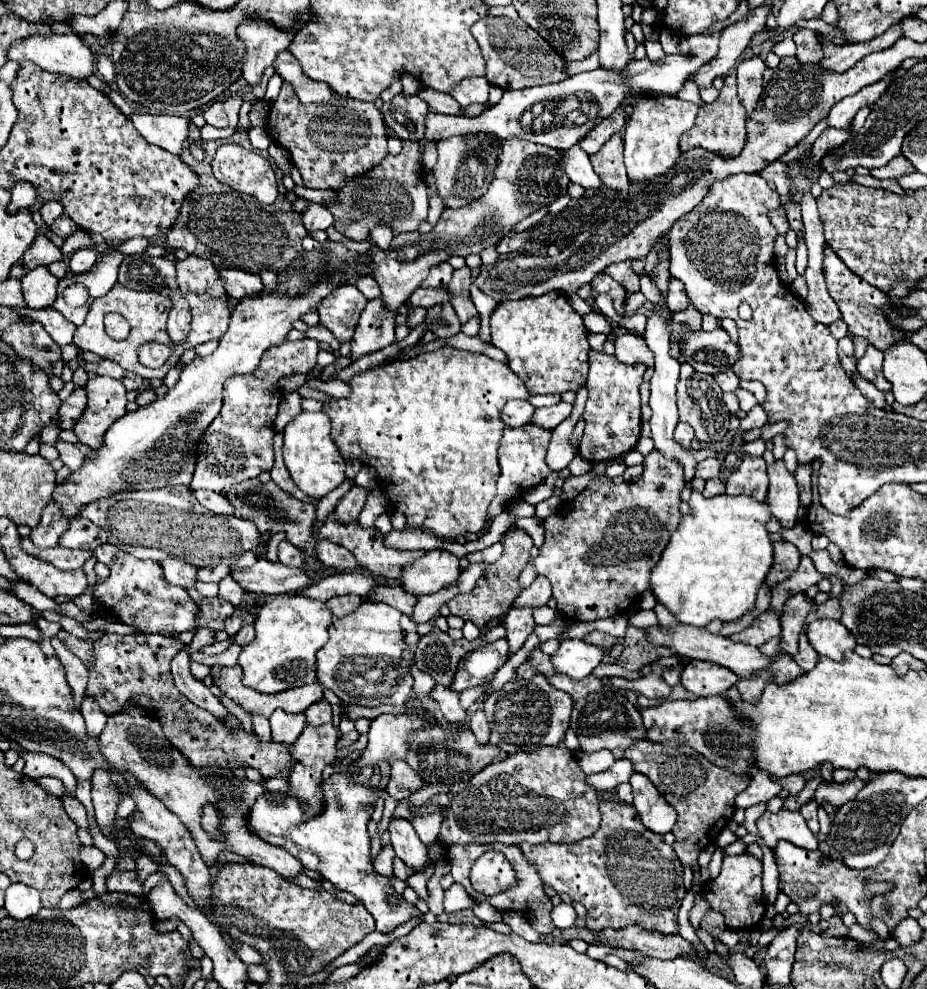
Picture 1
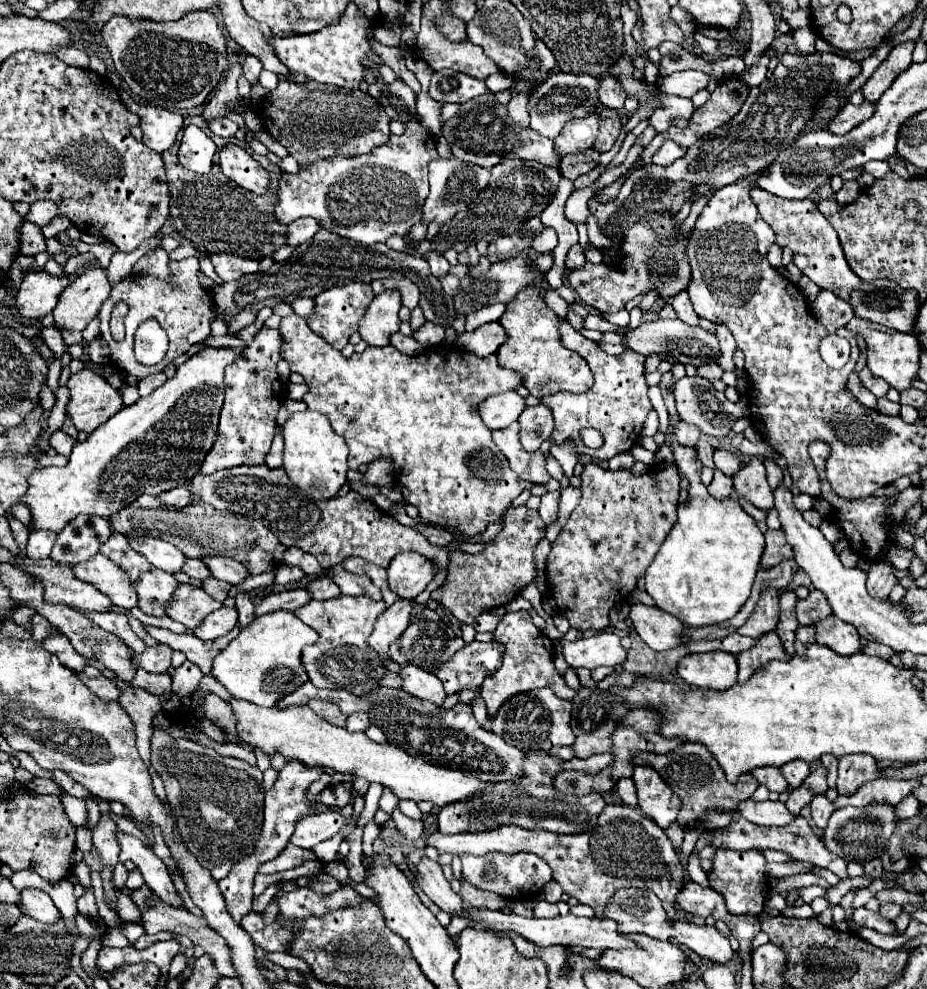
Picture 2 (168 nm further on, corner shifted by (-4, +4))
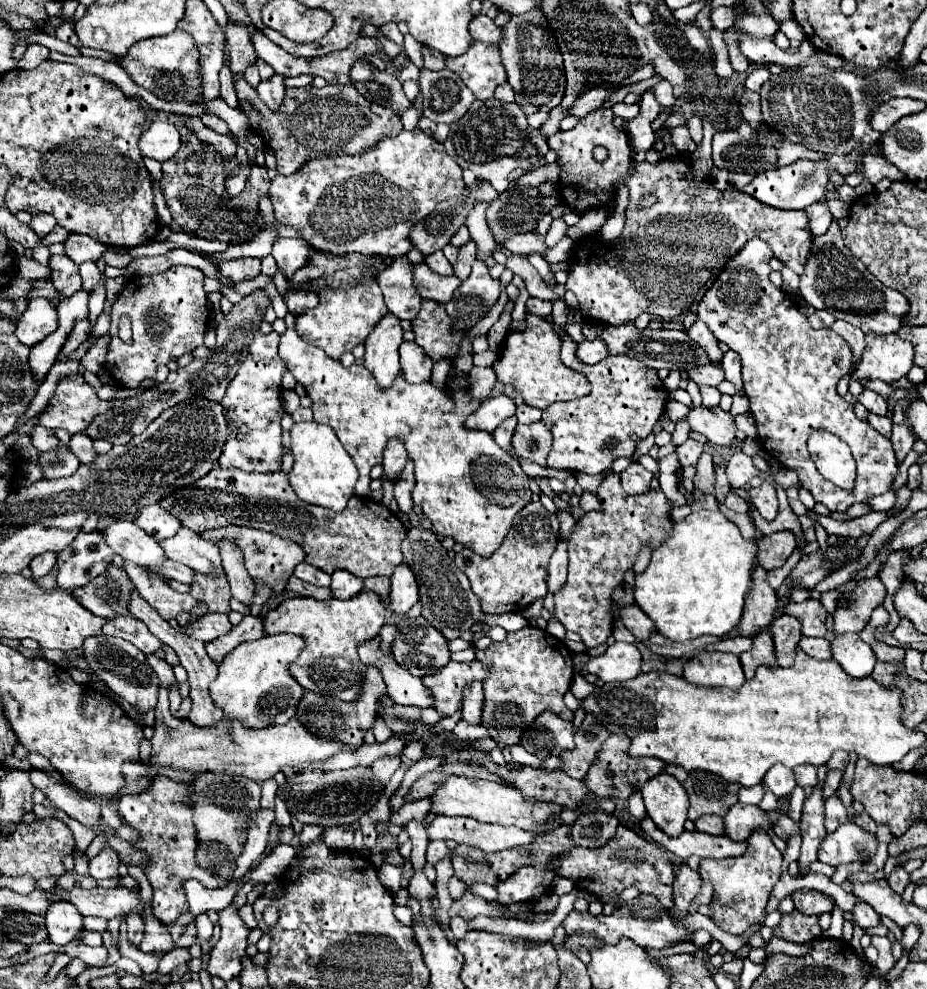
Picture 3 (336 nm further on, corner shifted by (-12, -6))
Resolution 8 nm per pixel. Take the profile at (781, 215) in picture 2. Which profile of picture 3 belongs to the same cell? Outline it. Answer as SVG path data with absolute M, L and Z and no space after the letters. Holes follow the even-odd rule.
M597 109L589 115L581 117L579 123L569 131L559 131L551 137L547 137L547 145L557 153L557 165L561 167L559 177L559 193L567 207L571 207L573 213L583 215L589 209L603 207L609 215L615 211L615 191L625 185L629 189L629 207L625 211L625 229L617 237L613 245L601 245L599 239L583 239L577 243L577 249L573 251L573 267L569 271L569 279L565 283L565 289L573 291L579 301L579 313L587 321L601 321L605 325L625 325L633 323L641 313L649 313L657 319L671 321L681 313L691 311L701 297L709 291L709 285L715 283L719 273L725 269L725 263L733 253L741 251L745 241L759 237L763 239L771 251L773 257L779 259L785 267L793 269L797 275L803 273L805 261L811 251L811 233L809 233L809 219L805 211L781 211L773 209L769 205L759 203L757 199L727 187L725 191L715 189L709 183L709 177L703 179L699 187L695 187L695 175L691 169L691 157L667 157L659 159L657 163L635 163L631 159L631 145L627 131L615 129L613 123L613 111L611 109ZM597 145L605 145L609 151L607 161L597 163L593 159L593 149ZM653 191L657 195L657 203L647 209L637 209L639 199ZM637 243L641 243L641 253L637 251Z

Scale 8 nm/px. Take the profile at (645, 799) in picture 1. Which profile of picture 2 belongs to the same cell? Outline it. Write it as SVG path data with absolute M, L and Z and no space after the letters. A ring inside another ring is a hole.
M635 767L633 781L637 787L641 811L661 829L667 829L679 815L681 799L657 775L657 771L653 771L653 767Z

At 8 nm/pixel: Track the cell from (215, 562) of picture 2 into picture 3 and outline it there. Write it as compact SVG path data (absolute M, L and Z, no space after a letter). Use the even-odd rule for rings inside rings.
M179 529L177 535L159 541L159 545L169 559L183 563L197 573L223 573L217 545L201 539L191 529Z

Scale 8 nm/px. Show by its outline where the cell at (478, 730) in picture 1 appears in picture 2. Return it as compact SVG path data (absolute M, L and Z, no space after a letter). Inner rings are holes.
M477 697L477 699L471 703L471 709L473 709L473 715L475 715L475 719L477 719L481 725L485 725L485 723L489 721L489 713L487 713L485 701L483 701L481 697Z

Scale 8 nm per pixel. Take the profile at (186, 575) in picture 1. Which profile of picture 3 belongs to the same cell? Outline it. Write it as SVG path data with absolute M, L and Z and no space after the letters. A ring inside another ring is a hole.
M115 521L105 529L99 529L105 537L105 543L123 559L129 559L141 567L155 567L161 565L167 557L155 537L147 535L131 521Z

